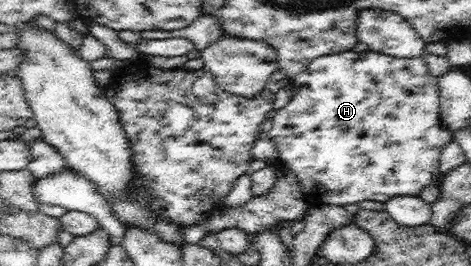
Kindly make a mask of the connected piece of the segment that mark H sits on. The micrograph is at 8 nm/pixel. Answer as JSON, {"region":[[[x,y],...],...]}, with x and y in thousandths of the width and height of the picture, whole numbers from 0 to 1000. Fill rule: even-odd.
{"region":[[[794,188],[779,195],[732,192],[724,203],[690,207],[667,226],[654,263],[633,282],[622,305],[620,380],[575,440],[567,508],[590,545],[594,568],[594,613],[611,624],[633,662],[645,722],[665,763],[705,767],[715,774],[764,763],[764,756],[794,752],[817,763],[841,733],[890,737],[900,703],[926,692],[921,673],[930,658],[936,620],[936,579],[962,523],[960,489],[947,481],[936,455],[934,410],[934,301],[919,289],[909,267],[907,237],[898,211],[847,218],[845,211],[820,207]]]}

